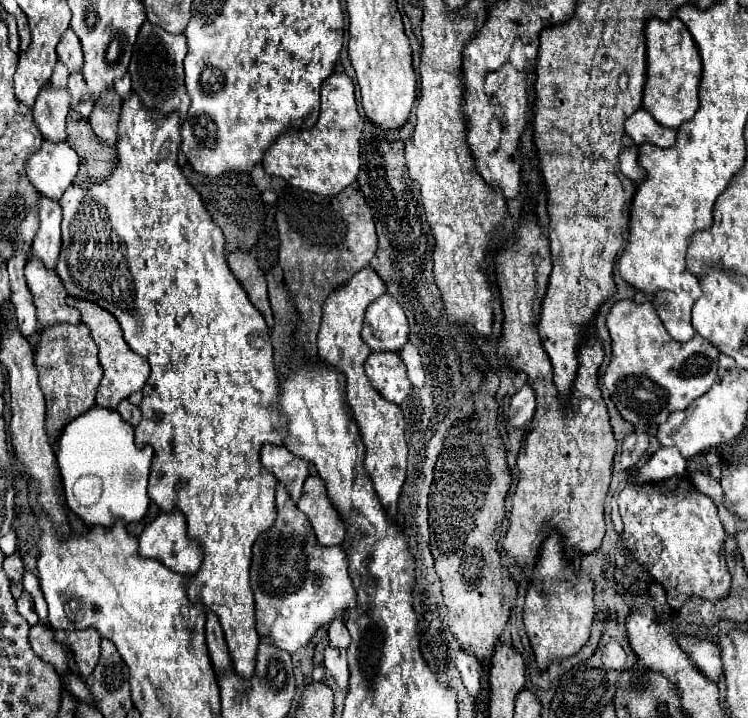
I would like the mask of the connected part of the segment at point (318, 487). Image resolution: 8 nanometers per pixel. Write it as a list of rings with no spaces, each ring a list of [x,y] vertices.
[[[309,475],[303,485],[303,495],[297,507],[307,515],[313,525],[317,543],[341,545],[345,541],[345,523],[331,503],[325,481],[319,475]]]

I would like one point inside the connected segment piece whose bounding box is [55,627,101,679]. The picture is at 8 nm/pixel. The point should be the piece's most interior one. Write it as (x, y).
(84, 645)

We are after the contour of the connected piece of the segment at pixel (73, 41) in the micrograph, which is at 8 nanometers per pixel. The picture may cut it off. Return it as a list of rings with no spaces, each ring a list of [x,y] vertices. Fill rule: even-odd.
[[[69,29],[65,31],[65,35],[61,37],[59,45],[57,45],[57,57],[61,63],[65,63],[65,67],[75,73],[81,71],[83,67],[83,59],[81,59],[81,43],[77,43],[77,35]]]

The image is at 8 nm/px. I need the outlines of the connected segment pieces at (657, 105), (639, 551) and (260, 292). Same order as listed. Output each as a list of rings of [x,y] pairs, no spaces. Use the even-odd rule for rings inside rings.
[[[679,17],[669,21],[651,19],[645,29],[647,37],[647,81],[643,93],[643,109],[647,109],[661,125],[677,129],[681,123],[693,119],[699,109],[699,81],[701,81],[701,55],[695,39]]]
[[[671,477],[663,483],[647,483],[643,487],[627,485],[619,493],[619,511],[623,517],[623,547],[633,555],[633,559],[657,581],[665,587],[667,603],[671,609],[681,609],[689,597],[703,597],[707,601],[717,601],[729,595],[731,575],[725,565],[723,543],[725,531],[717,517],[717,507],[711,497],[699,493],[687,477]]]
[[[233,251],[227,257],[227,265],[231,269],[231,273],[235,275],[235,279],[243,285],[243,289],[247,291],[251,303],[261,311],[261,315],[265,317],[267,325],[273,329],[275,321],[273,321],[273,311],[269,307],[269,297],[267,297],[267,283],[263,273],[259,271],[257,261],[247,253],[247,251]]]

